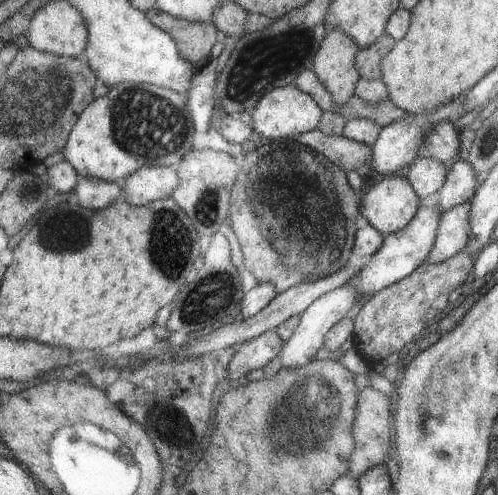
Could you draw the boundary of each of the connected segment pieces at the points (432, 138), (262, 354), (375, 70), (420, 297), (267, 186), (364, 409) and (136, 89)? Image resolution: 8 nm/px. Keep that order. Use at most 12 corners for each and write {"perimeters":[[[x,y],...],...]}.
{"perimeters":[[[456,123],[430,128],[418,148],[419,157],[445,165],[458,160]],[[276,330],[242,343],[230,358],[231,385],[263,369],[282,349]],[[384,34],[359,50],[354,64],[359,78],[381,79],[381,62],[394,42]],[[463,251],[365,299],[353,321],[369,368],[418,340],[471,279]],[[295,141],[245,152],[228,224],[277,293],[344,268],[359,200]],[[358,392],[348,476],[393,450],[393,397]],[[130,81],[92,100],[47,168],[121,183],[176,167],[196,132],[187,94]]]}

